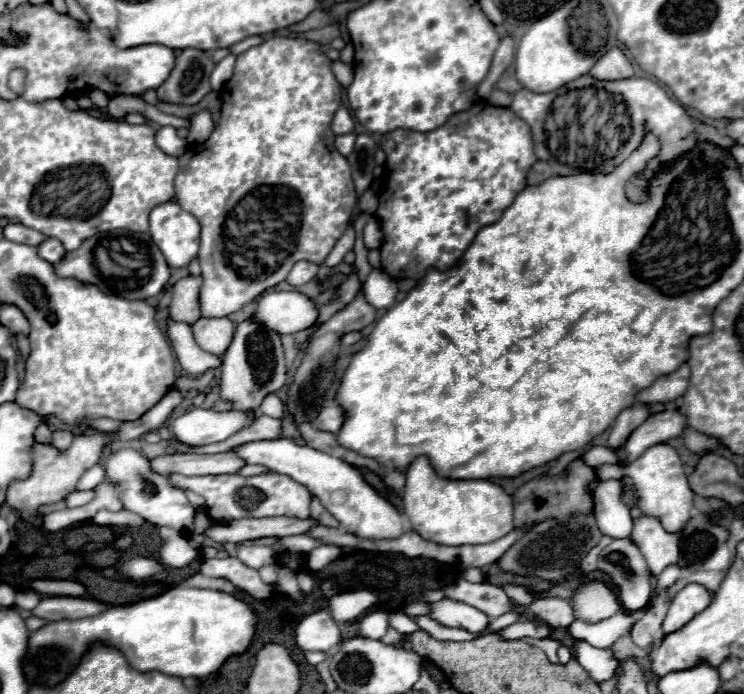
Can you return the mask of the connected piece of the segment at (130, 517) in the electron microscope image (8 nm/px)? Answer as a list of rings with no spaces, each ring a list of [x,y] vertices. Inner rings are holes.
[[[101,509],[93,517],[93,523],[107,525],[107,527],[141,527],[141,525],[145,525],[145,519],[141,515],[135,515],[135,513],[127,511],[127,509],[121,509],[121,511]]]

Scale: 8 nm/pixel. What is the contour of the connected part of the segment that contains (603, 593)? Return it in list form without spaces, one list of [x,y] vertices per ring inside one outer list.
[[[607,581],[581,583],[571,597],[571,607],[585,623],[597,623],[621,611],[617,589]]]

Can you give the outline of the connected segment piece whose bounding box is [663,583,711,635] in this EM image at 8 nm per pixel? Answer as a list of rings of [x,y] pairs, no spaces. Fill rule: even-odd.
[[[689,583],[671,601],[667,617],[663,621],[663,633],[667,635],[671,631],[677,631],[685,623],[689,623],[697,613],[707,609],[709,603],[711,603],[709,591],[699,583]]]

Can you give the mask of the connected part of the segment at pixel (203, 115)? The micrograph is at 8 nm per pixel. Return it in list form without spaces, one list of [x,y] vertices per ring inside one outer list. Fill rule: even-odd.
[[[201,111],[191,119],[191,131],[187,141],[189,143],[203,143],[213,131],[213,119],[209,115],[209,111]]]

